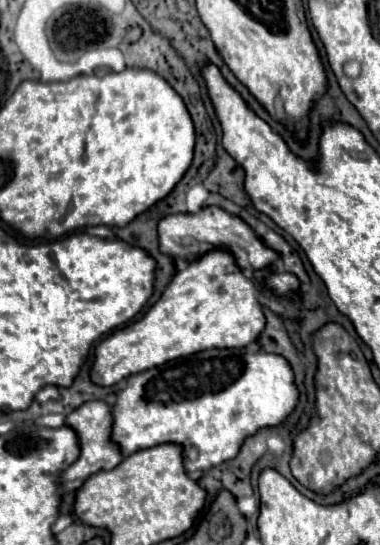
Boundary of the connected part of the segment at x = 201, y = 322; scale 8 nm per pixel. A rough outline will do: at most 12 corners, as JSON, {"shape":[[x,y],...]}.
{"shape":[[225,250],[95,348],[115,386],[169,360],[243,348],[265,328]]}

